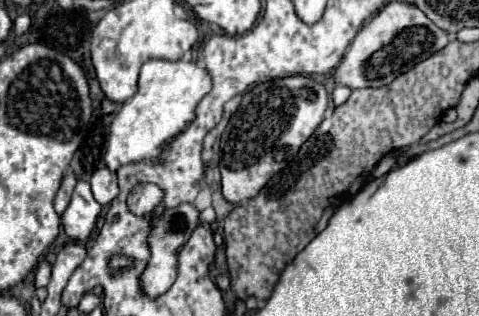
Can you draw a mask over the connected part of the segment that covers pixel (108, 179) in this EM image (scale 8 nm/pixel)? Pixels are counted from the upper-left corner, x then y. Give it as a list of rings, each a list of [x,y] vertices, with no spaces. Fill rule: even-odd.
[[[102,168],[102,170],[96,170],[90,178],[90,186],[92,186],[92,194],[94,198],[106,206],[110,204],[116,196],[118,196],[118,180],[116,180],[116,174],[110,172],[108,168]]]

